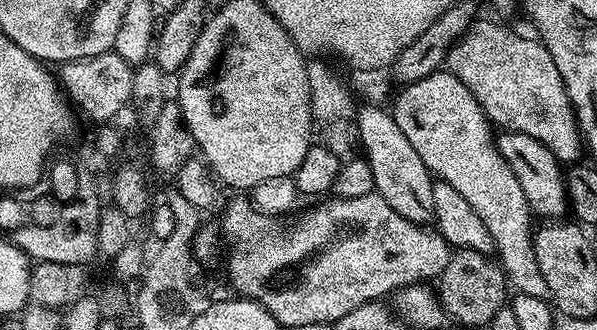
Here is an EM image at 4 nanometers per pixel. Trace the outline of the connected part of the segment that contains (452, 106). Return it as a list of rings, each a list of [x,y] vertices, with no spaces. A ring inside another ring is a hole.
[[[447,69],[401,86],[399,90],[396,104],[390,107],[394,121],[433,176],[458,189],[474,213],[482,217],[482,225],[486,225],[496,246],[494,255],[505,280],[511,286],[513,283],[521,295],[548,299],[546,281],[538,269],[538,257],[534,257],[534,216],[528,207],[526,193],[522,193],[514,169],[510,169],[500,155],[494,142],[493,124],[478,101],[474,101],[474,93]]]

